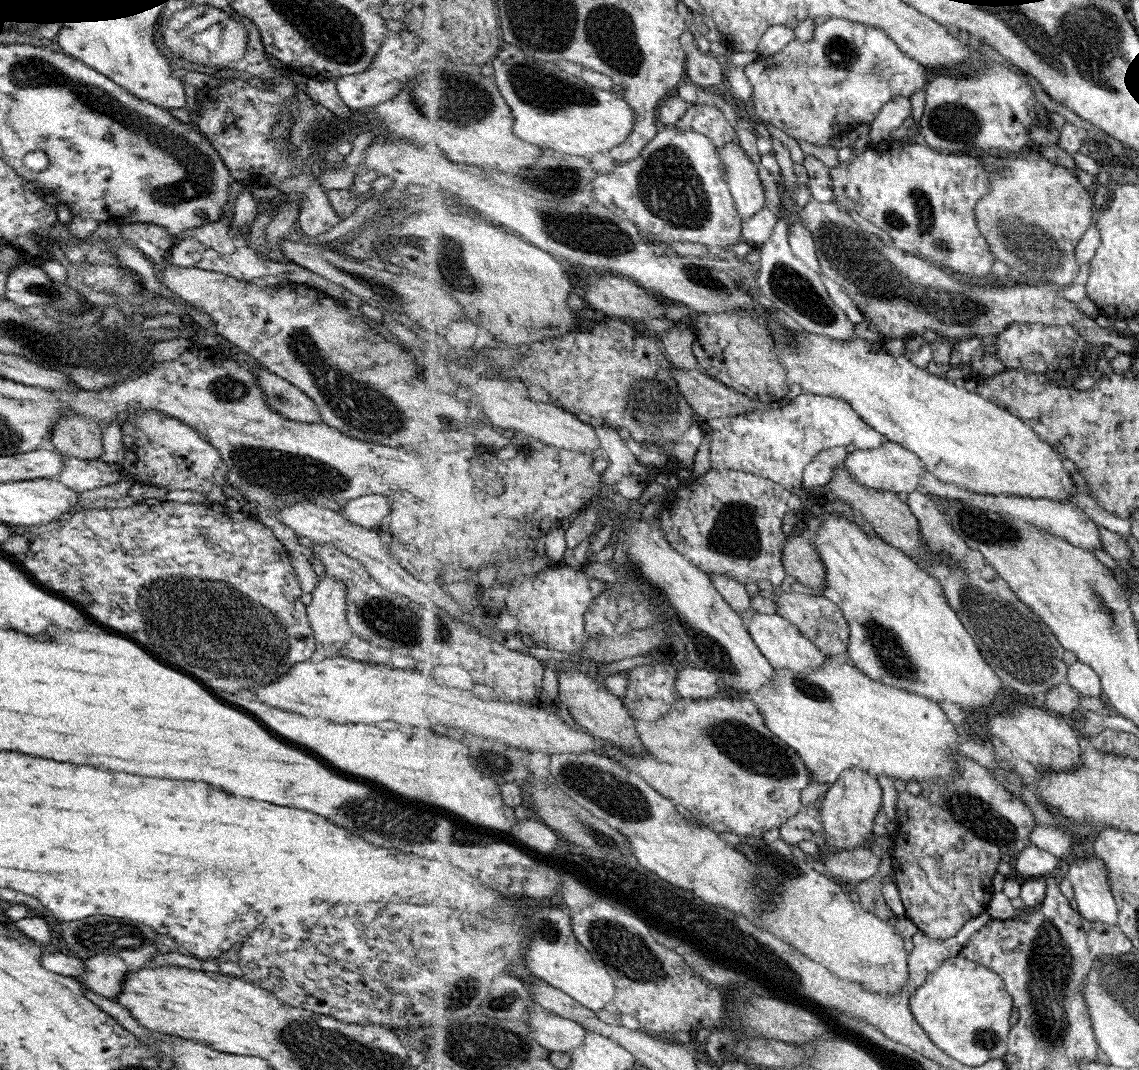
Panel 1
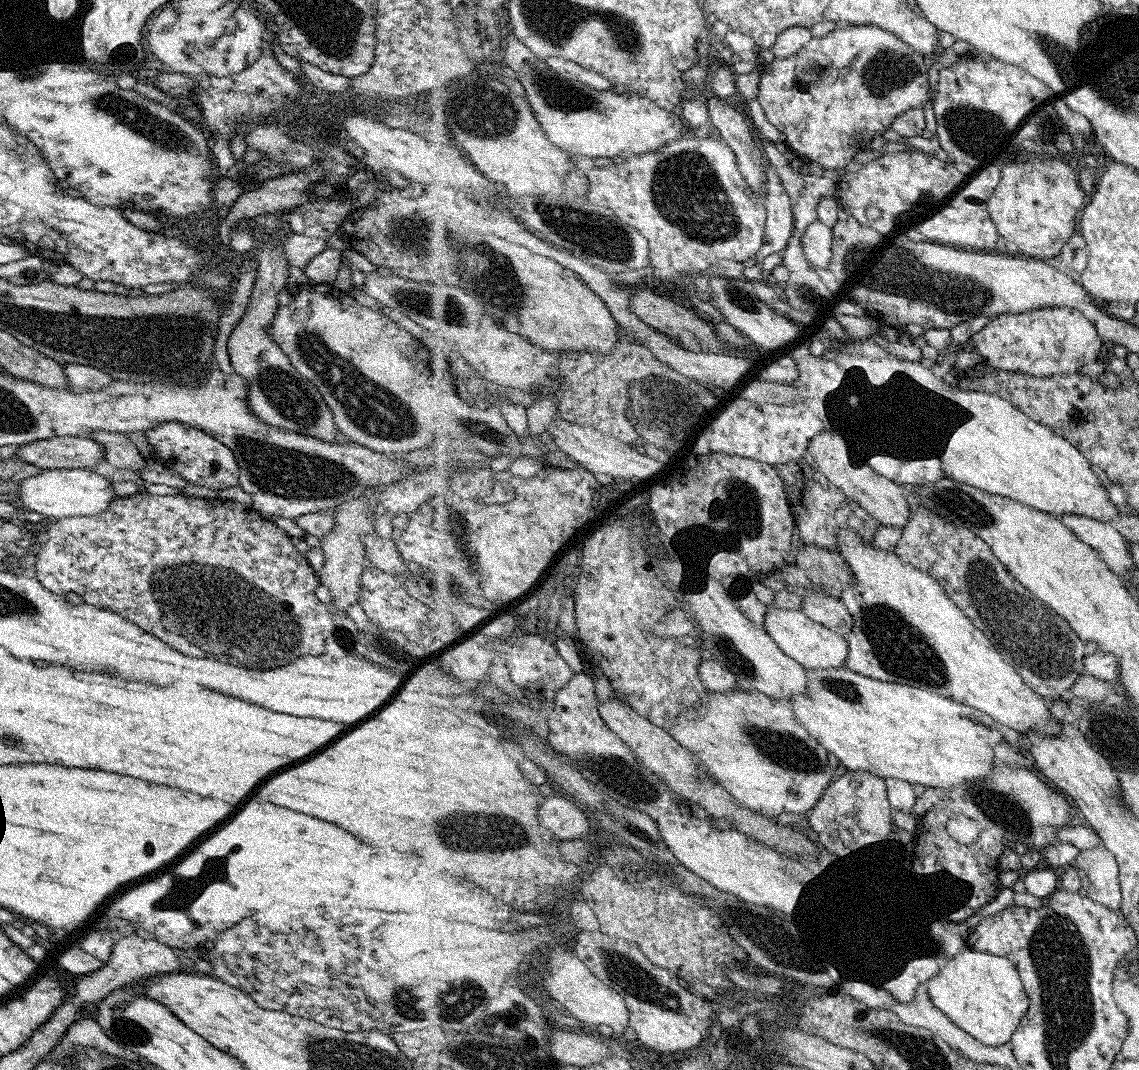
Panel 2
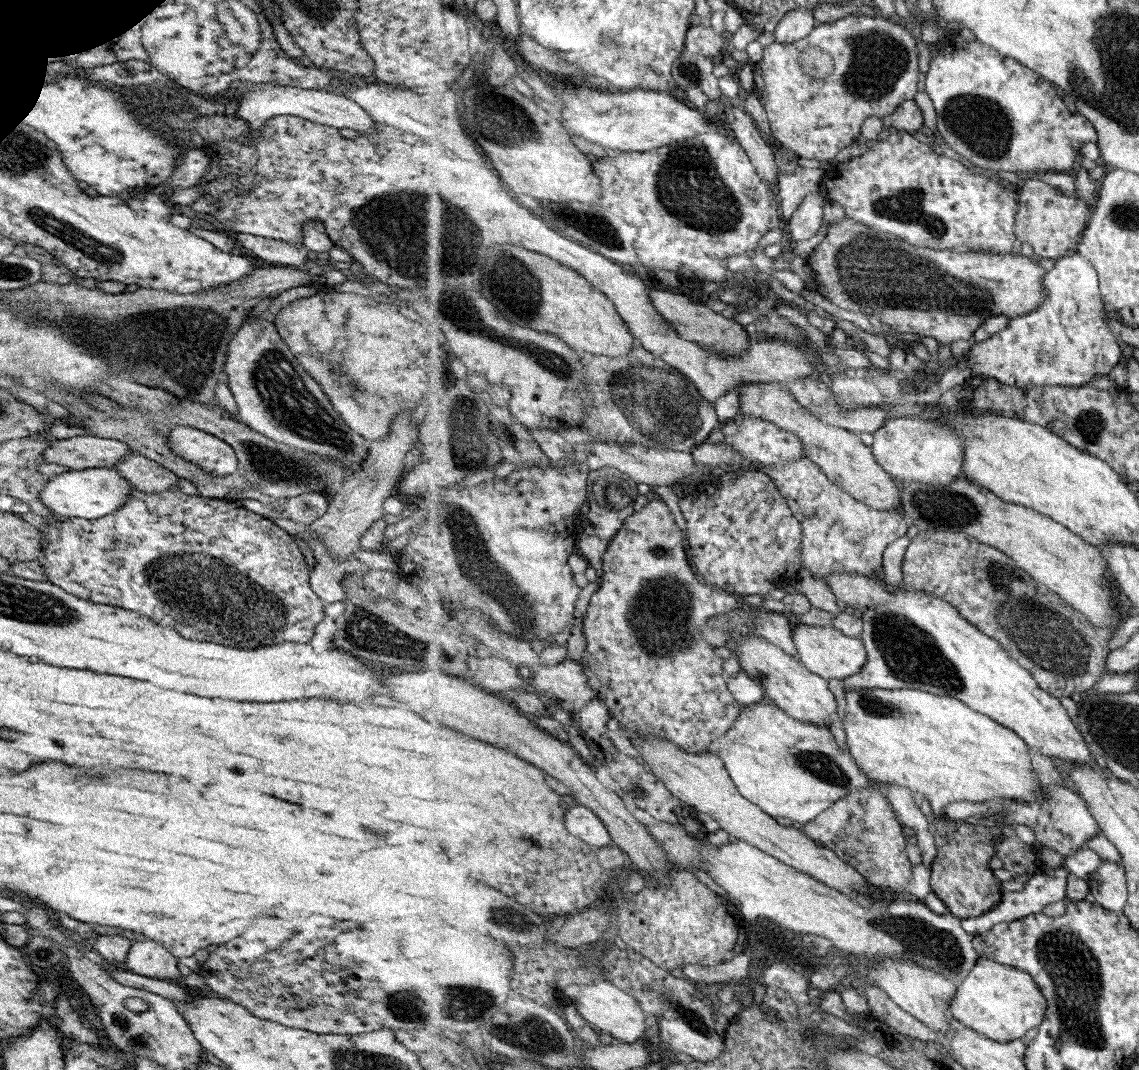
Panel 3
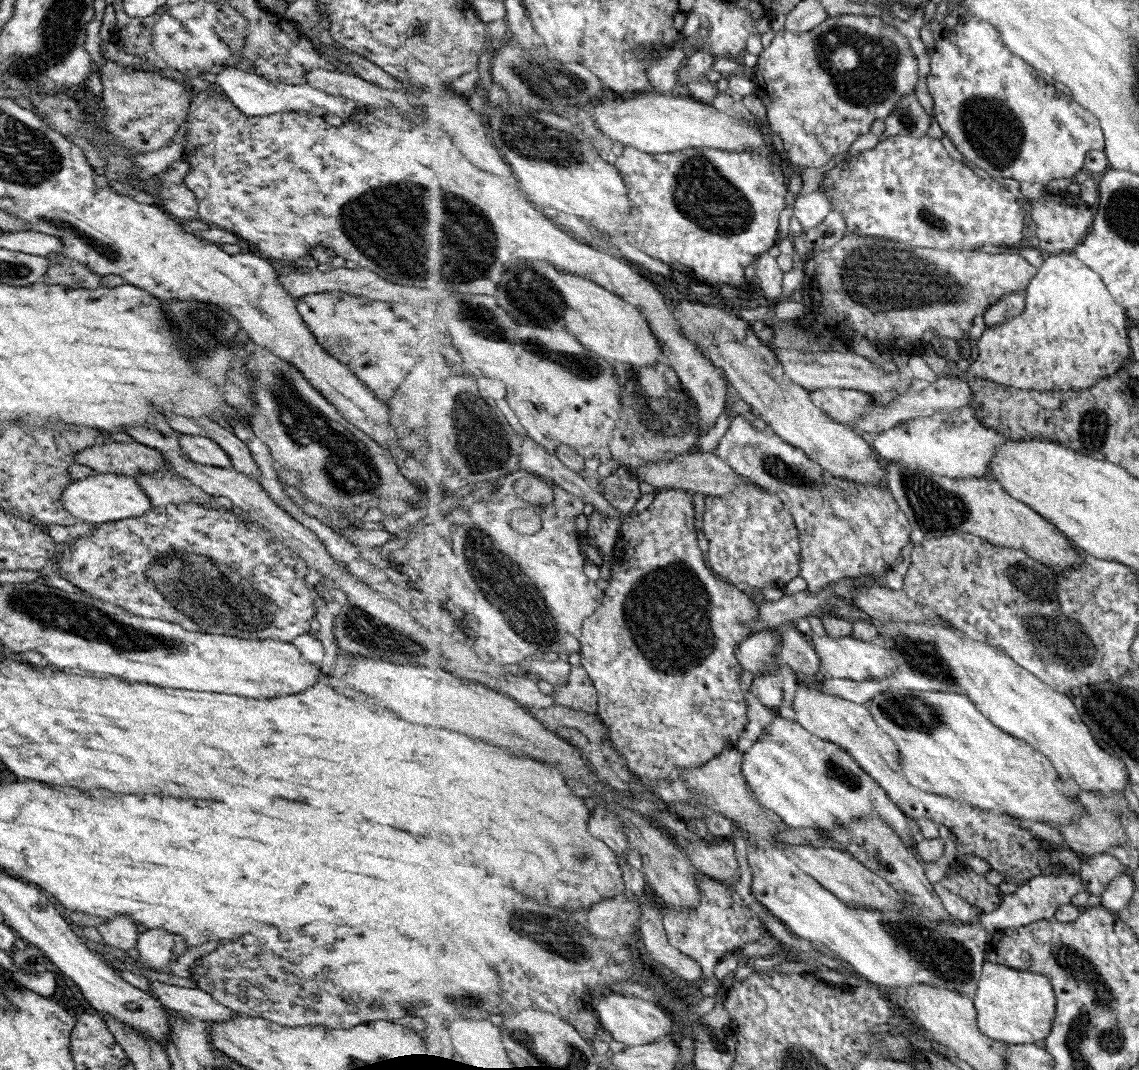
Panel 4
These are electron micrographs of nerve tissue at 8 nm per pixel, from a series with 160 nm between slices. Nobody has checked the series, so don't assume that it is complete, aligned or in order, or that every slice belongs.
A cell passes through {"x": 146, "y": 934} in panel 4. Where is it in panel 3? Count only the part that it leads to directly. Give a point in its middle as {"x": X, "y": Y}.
{"x": 150, "y": 959}

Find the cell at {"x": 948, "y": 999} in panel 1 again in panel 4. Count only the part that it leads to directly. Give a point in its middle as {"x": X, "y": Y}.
{"x": 1015, "y": 1007}

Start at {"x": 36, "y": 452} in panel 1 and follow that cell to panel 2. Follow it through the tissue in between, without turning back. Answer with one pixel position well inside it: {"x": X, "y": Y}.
{"x": 57, "y": 453}

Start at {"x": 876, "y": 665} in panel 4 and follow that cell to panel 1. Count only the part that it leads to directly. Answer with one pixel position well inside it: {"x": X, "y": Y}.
{"x": 779, "y": 638}

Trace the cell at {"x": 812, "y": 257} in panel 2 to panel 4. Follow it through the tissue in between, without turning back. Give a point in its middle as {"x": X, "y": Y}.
{"x": 813, "y": 209}

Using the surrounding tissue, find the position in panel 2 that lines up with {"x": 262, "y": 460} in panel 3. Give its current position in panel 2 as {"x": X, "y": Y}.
{"x": 266, "y": 465}

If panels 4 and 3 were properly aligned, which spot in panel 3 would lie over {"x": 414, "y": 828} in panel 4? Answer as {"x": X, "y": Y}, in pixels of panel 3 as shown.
{"x": 414, "y": 828}

